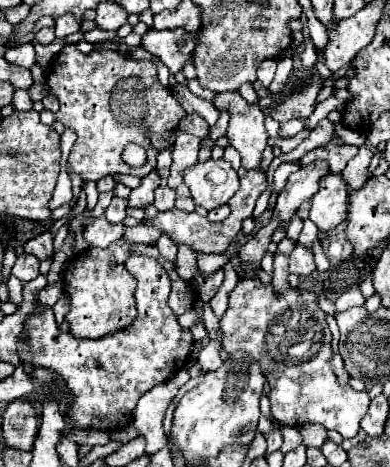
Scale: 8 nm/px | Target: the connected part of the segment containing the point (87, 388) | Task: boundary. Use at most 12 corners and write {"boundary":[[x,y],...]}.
{"boundary":[[130,255],[136,321],[110,337],[26,317],[22,361],[58,373],[74,427],[114,431],[194,339],[156,259]]}

